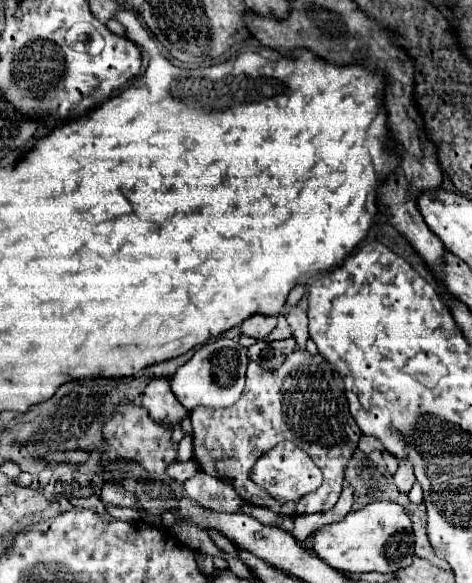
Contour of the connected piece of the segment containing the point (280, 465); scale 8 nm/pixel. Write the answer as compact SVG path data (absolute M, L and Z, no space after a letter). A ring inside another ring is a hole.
M284 441L256 461L256 465L250 471L250 479L276 501L288 503L298 501L300 497L316 491L322 485L322 471L314 465L314 461L310 461L310 457L300 447L296 447L292 441Z

